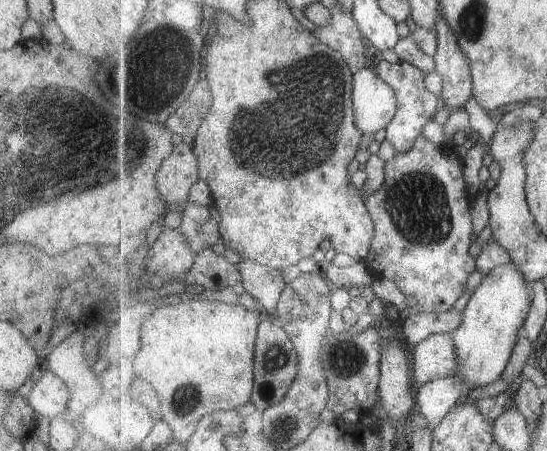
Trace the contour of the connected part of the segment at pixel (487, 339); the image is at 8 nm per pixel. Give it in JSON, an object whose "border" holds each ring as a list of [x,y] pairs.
{"border":[[[514,262],[488,273],[471,295],[463,311],[462,325],[452,334],[458,354],[455,376],[466,379],[474,389],[501,379],[517,345],[518,327],[525,323],[530,313],[531,301],[531,287],[526,285],[524,273]]]}

